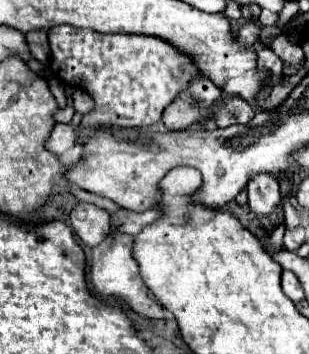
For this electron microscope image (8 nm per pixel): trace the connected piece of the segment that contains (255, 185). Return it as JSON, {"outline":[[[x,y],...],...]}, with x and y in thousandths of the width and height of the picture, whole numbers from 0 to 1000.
{"outline":[[[854,494],[816,506],[816,523],[803,523],[803,585],[816,602],[828,602],[835,613],[874,607],[900,573],[906,573],[906,534],[893,500]]]}

